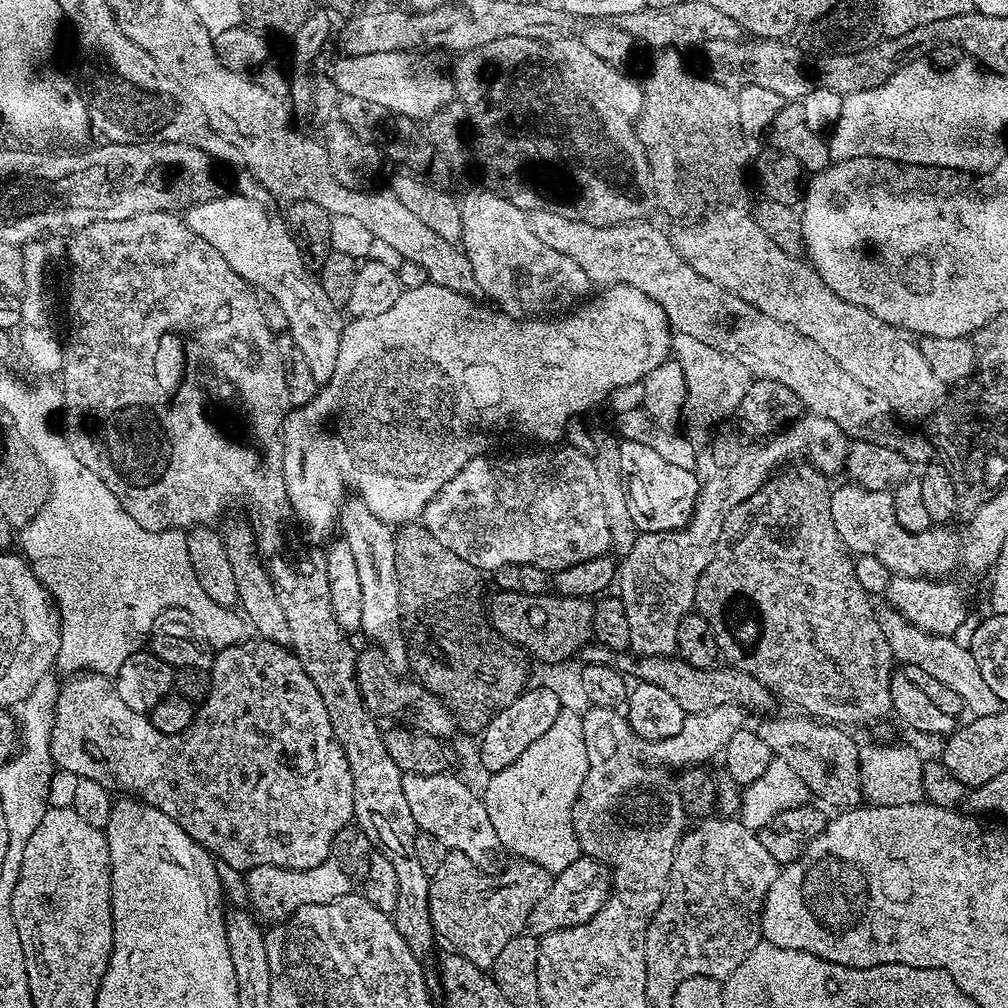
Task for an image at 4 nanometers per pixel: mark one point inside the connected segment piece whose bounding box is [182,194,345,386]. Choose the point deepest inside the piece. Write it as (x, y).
(262, 252)

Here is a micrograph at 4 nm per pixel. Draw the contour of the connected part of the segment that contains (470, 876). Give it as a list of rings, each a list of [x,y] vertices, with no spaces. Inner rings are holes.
[[[449,851],[440,872],[430,878],[430,914],[437,933],[443,939],[445,936],[460,955],[485,970],[491,969],[494,958],[502,954],[502,949],[506,947],[506,942],[510,942],[510,938],[521,935],[527,929],[528,919],[538,898],[542,898],[542,894],[546,894],[546,890],[552,885],[553,877],[546,869],[539,868],[529,860],[517,859],[514,863],[516,864],[510,865],[501,876],[483,876],[472,865],[475,863],[466,853]]]

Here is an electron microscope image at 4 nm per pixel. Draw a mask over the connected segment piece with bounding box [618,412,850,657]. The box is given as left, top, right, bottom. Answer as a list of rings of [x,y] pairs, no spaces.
[[[805,413],[787,426],[787,428],[775,433],[765,442],[761,448],[753,452],[741,451],[738,462],[734,466],[717,471],[717,476],[705,479],[700,485],[700,493],[696,499],[696,508],[692,511],[692,518],[687,528],[675,532],[640,532],[634,548],[628,556],[623,557],[618,568],[618,595],[620,601],[626,606],[626,618],[630,621],[630,642],[628,648],[636,651],[637,657],[642,656],[670,656],[677,651],[678,628],[685,616],[693,611],[696,603],[696,581],[708,565],[718,541],[724,535],[724,523],[728,517],[728,511],[738,502],[750,498],[754,490],[764,485],[764,481],[777,470],[791,465],[793,462],[807,462],[816,467],[819,472],[833,474],[839,468],[847,465],[850,455],[849,433],[834,422],[822,415]]]

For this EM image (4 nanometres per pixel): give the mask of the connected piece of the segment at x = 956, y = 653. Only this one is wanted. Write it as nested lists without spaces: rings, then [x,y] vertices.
[[[885,606],[884,609],[881,607],[878,619],[882,626],[882,634],[886,634],[886,642],[890,646],[892,655],[899,663],[901,660],[904,664],[913,664],[914,667],[921,668],[926,675],[930,676],[928,678],[931,681],[950,686],[950,690],[954,690],[962,698],[965,709],[969,713],[972,711],[973,717],[989,716],[1001,711],[1002,702],[994,694],[994,690],[986,686],[978,670],[978,662],[974,662],[971,651],[965,645],[963,648],[958,641],[952,640],[956,638],[951,635],[938,636],[935,632],[925,632],[891,606]]]

